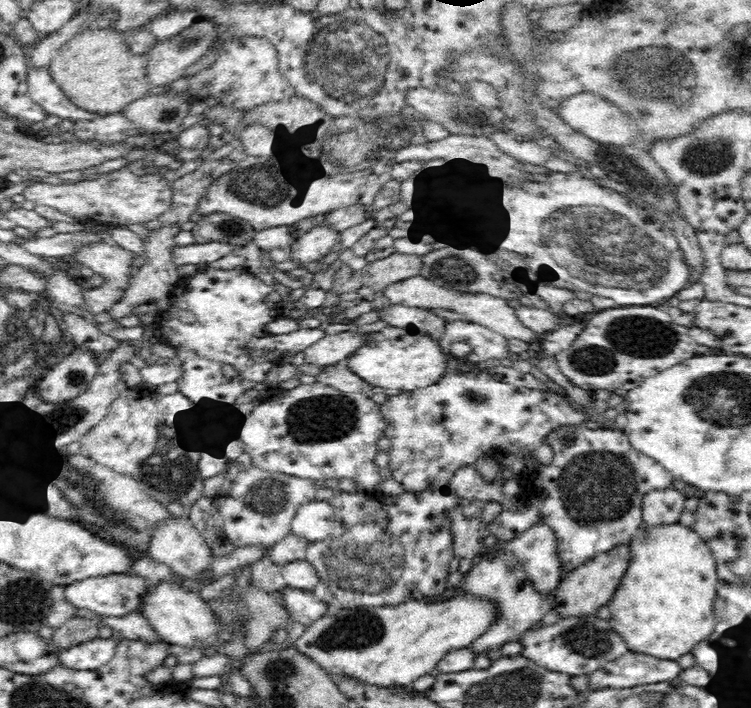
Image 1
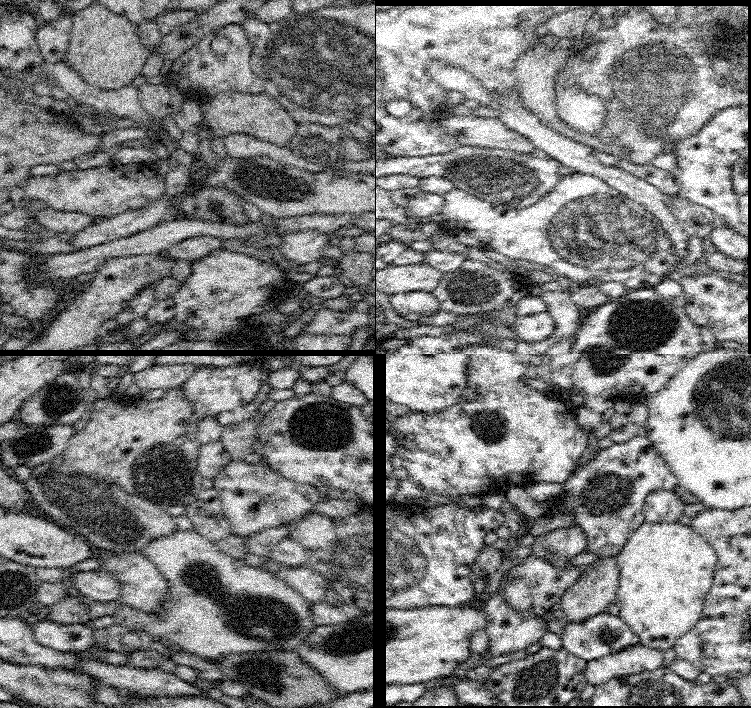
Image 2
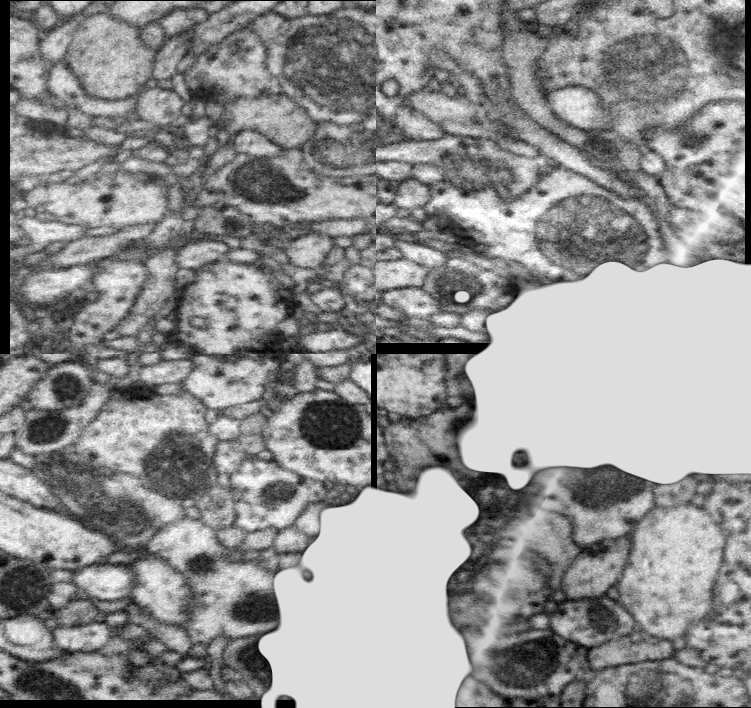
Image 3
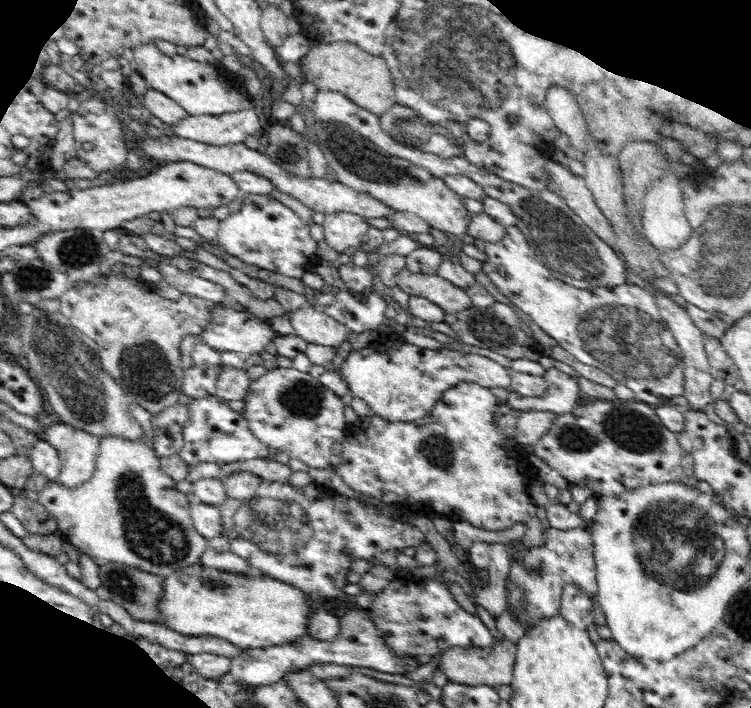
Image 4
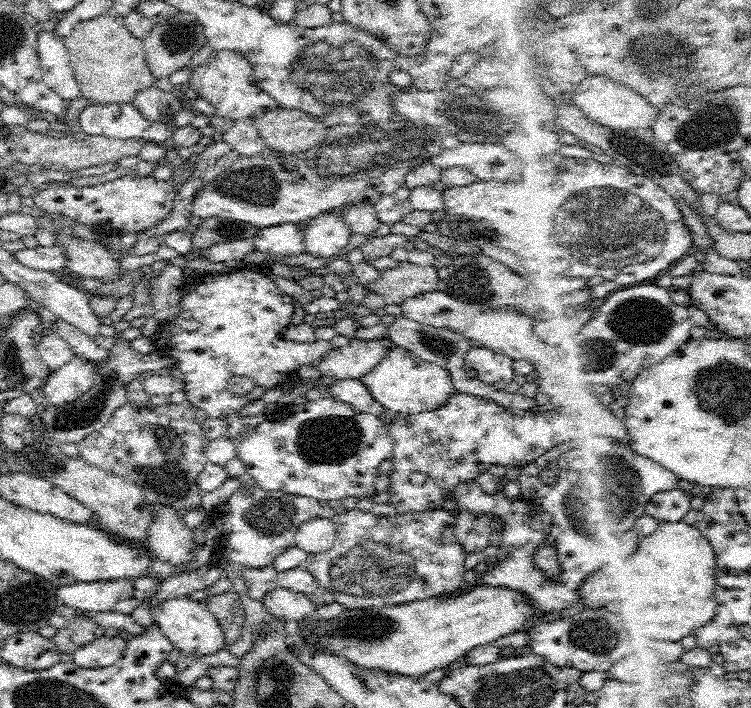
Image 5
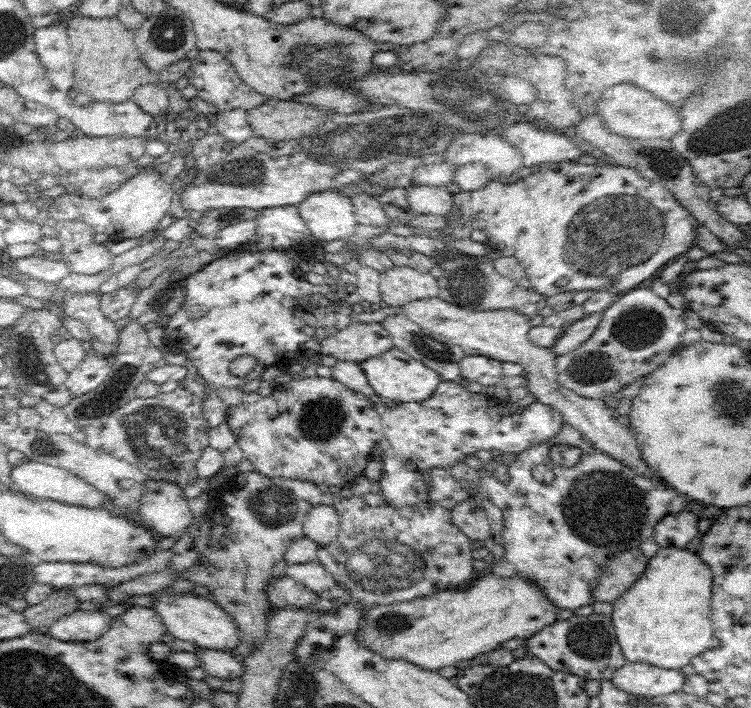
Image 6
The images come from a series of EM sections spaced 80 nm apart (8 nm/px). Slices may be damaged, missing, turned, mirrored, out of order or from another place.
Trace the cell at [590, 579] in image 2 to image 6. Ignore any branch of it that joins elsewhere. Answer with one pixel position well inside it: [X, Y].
[626, 568]

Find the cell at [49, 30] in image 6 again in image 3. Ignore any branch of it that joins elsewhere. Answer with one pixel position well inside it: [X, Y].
[62, 83]

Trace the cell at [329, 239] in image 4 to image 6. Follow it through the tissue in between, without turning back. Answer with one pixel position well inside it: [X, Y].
[328, 215]

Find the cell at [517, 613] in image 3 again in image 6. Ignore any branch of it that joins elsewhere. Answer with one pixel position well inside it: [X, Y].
[560, 537]

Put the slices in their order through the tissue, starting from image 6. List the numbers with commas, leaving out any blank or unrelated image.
6, 5, 1, 3, 2, 4

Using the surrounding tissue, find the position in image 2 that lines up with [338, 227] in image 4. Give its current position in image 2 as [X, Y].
[292, 251]

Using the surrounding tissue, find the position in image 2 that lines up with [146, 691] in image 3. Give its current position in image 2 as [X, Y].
[141, 696]

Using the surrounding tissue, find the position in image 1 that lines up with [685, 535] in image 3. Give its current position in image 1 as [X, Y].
[677, 553]

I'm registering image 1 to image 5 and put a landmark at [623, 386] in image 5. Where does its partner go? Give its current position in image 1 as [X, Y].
[623, 391]

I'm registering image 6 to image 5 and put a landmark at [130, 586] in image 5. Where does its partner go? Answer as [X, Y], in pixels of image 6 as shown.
[120, 565]

